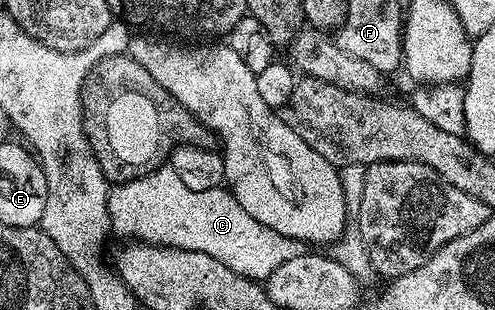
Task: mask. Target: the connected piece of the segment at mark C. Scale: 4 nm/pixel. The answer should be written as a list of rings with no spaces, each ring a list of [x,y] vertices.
[[[172,167],[156,169],[146,177],[117,183],[109,191],[109,223],[121,239],[132,239],[146,245],[169,245],[173,249],[203,251],[211,259],[219,259],[223,267],[231,267],[251,281],[264,283],[284,263],[286,238],[263,227],[233,198],[228,188],[191,191],[183,187],[183,179]]]

